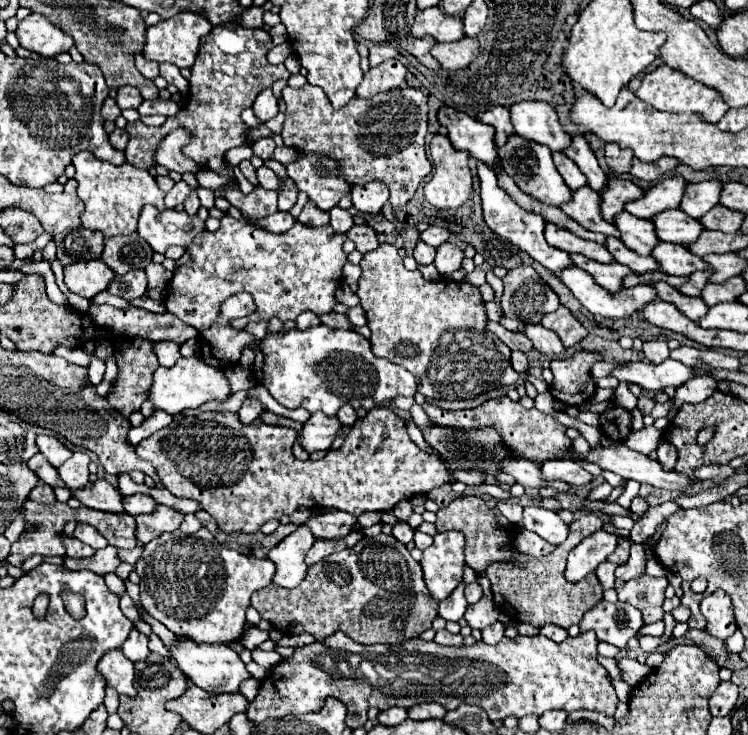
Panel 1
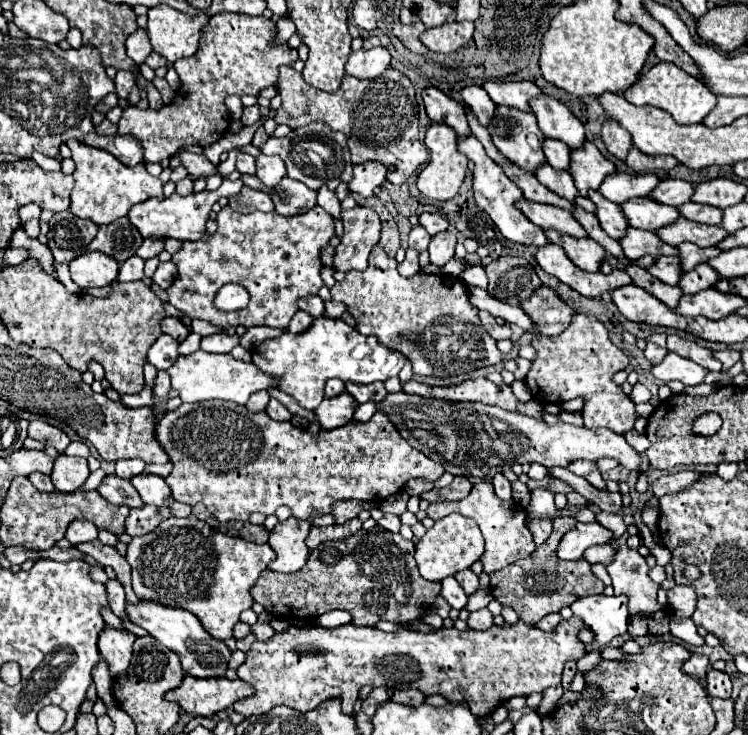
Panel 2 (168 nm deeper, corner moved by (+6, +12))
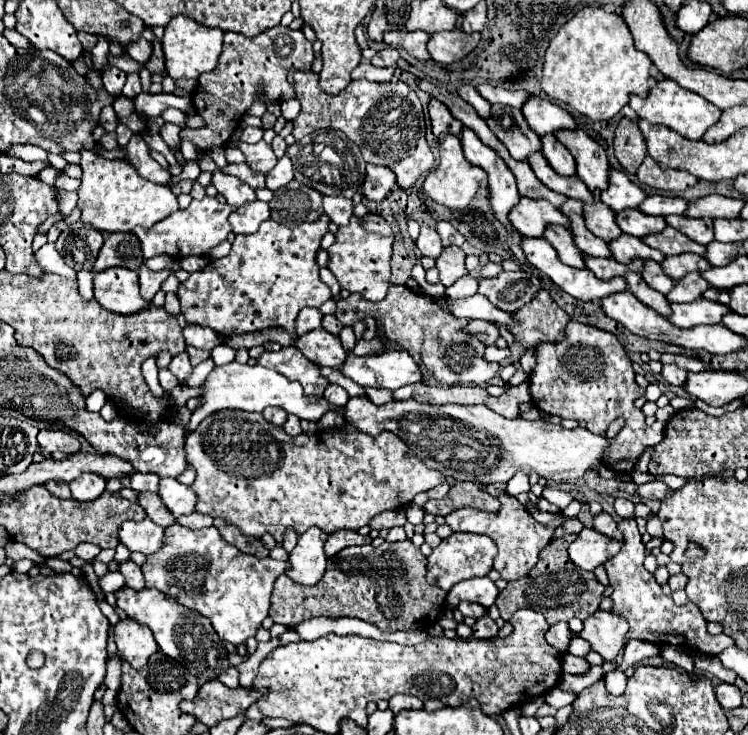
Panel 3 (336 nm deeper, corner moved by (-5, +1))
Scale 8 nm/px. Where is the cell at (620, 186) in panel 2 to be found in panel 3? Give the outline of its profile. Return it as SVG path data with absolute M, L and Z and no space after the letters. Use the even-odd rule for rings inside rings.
M611 169L609 171L609 187L601 193L601 201L613 211L635 209L643 203L647 193L637 187L625 173Z

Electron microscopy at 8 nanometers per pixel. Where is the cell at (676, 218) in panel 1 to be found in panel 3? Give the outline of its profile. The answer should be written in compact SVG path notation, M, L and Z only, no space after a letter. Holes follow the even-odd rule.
M639 209L619 211L617 223L623 229L623 233L633 235L633 237L653 235L653 233L663 231L667 227L667 221L663 217L649 217L649 215L643 215Z

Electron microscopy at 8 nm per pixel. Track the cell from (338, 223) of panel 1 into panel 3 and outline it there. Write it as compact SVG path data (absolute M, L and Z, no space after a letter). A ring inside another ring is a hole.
M325 197L323 199L323 209L333 223L343 227L351 219L353 203L351 203L351 199L345 199L345 197Z

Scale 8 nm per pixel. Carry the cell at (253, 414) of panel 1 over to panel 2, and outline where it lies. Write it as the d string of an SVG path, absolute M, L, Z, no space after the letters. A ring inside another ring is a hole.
M256 392L256 394L252 394L252 398L248 400L246 408L248 408L250 412L262 412L262 410L268 406L268 402L270 402L270 394L268 394L268 392Z

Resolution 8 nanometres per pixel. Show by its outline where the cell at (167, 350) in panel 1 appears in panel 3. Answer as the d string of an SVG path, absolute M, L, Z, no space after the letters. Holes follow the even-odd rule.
M187 353L175 355L175 357L171 359L171 363L169 363L169 371L179 379L179 383L187 381L189 375L191 375L191 371L193 371L193 367L191 367L191 363L189 363L189 355L187 355Z

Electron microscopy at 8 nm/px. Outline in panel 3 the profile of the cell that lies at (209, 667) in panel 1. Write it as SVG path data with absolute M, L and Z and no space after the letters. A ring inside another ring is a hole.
M123 587L121 591L117 591L117 607L125 611L129 619L149 627L159 649L171 659L183 663L199 679L199 683L217 679L223 671L231 667L225 643L219 639L219 635L215 635L215 629L211 627L209 619L167 599L161 591L157 589L133 591L129 587Z

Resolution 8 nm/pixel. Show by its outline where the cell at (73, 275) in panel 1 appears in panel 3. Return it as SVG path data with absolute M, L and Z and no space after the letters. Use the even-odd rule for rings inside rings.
M111 267L95 273L95 299L109 311L129 315L145 309L149 303L139 295L137 271L125 267Z

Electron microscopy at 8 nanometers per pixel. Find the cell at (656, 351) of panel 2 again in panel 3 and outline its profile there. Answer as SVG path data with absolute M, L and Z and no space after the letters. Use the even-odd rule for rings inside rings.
M663 365L661 377L671 385L683 385L683 381L687 379L687 371L683 371L681 367L675 367L675 365Z

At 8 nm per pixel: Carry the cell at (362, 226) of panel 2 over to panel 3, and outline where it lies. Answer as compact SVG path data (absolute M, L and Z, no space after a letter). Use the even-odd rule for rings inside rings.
M375 213L365 217L351 217L347 227L341 227L337 233L337 243L329 247L329 271L337 277L341 289L351 293L361 293L365 299L381 301L387 295L389 287L389 261L391 261L393 229L391 225Z

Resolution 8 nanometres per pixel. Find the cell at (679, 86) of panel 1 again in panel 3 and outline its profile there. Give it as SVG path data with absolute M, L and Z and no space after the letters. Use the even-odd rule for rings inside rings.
M661 79L651 91L647 99L641 97L631 97L629 105L633 107L633 111L637 113L637 117L653 123L653 125L665 125L675 129L679 135L687 137L687 139L701 139L705 135L705 131L715 125L719 121L721 109L715 107L713 103L709 103L707 99L683 89L679 83L675 83L673 79Z

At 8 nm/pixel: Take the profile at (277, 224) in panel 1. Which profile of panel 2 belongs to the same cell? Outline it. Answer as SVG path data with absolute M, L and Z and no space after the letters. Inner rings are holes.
M242 186L242 190L234 196L228 198L228 206L232 206L236 212L240 214L250 214L250 212L272 212L272 200L266 192L262 190L254 190L248 186Z

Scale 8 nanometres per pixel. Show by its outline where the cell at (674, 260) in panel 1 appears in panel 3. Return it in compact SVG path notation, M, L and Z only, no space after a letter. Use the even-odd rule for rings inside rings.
M625 233L611 243L611 253L613 253L613 259L619 261L619 263L631 263L637 257L663 263L663 257L665 257L661 251L647 247L639 237L631 237L631 235L625 235Z

